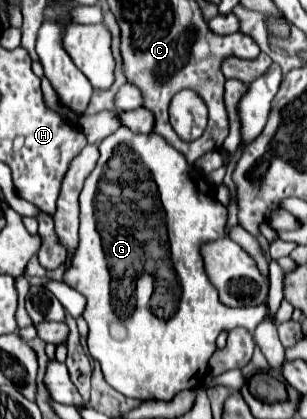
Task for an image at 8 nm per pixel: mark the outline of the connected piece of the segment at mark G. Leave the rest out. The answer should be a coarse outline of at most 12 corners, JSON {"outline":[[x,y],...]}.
{"outline":[[159,134],[99,146],[63,282],[127,398],[197,388],[227,208]]}

